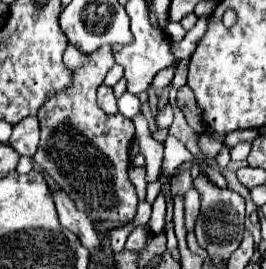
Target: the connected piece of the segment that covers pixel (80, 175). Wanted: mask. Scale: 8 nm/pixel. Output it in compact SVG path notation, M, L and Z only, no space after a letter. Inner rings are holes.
M110 45L98 47L94 53L90 53L90 59L84 67L72 69L70 87L66 91L50 93L38 111L40 143L34 161L40 169L44 169L48 179L58 183L58 187L62 187L64 191L68 191L68 195L78 203L78 207L82 207L82 211L90 215L94 223L98 219L118 219L118 221L126 219L128 223L134 219L136 205L138 205L134 185L128 179L128 155L126 155L130 147L130 139L134 139L134 123L122 113L106 115L96 103L96 89L102 85L112 65L114 65L114 55Z

